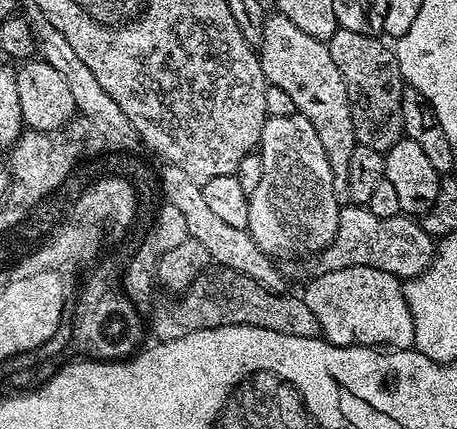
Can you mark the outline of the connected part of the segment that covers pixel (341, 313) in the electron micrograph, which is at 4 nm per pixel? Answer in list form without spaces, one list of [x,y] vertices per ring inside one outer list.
[[[343,267],[339,271],[317,273],[314,281],[303,292],[303,300],[311,307],[311,315],[319,319],[321,337],[333,345],[367,345],[385,349],[412,349],[415,325],[402,282],[387,271],[375,267]]]

